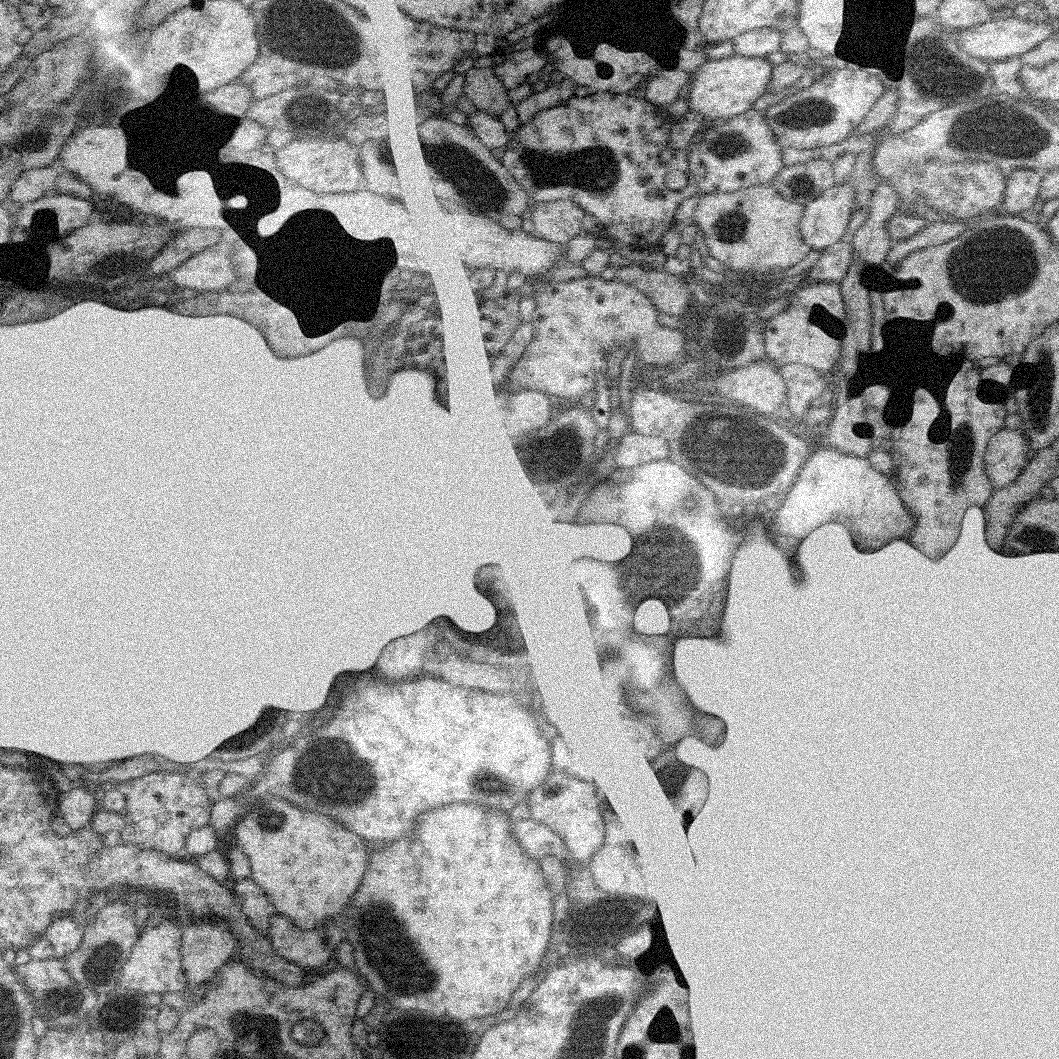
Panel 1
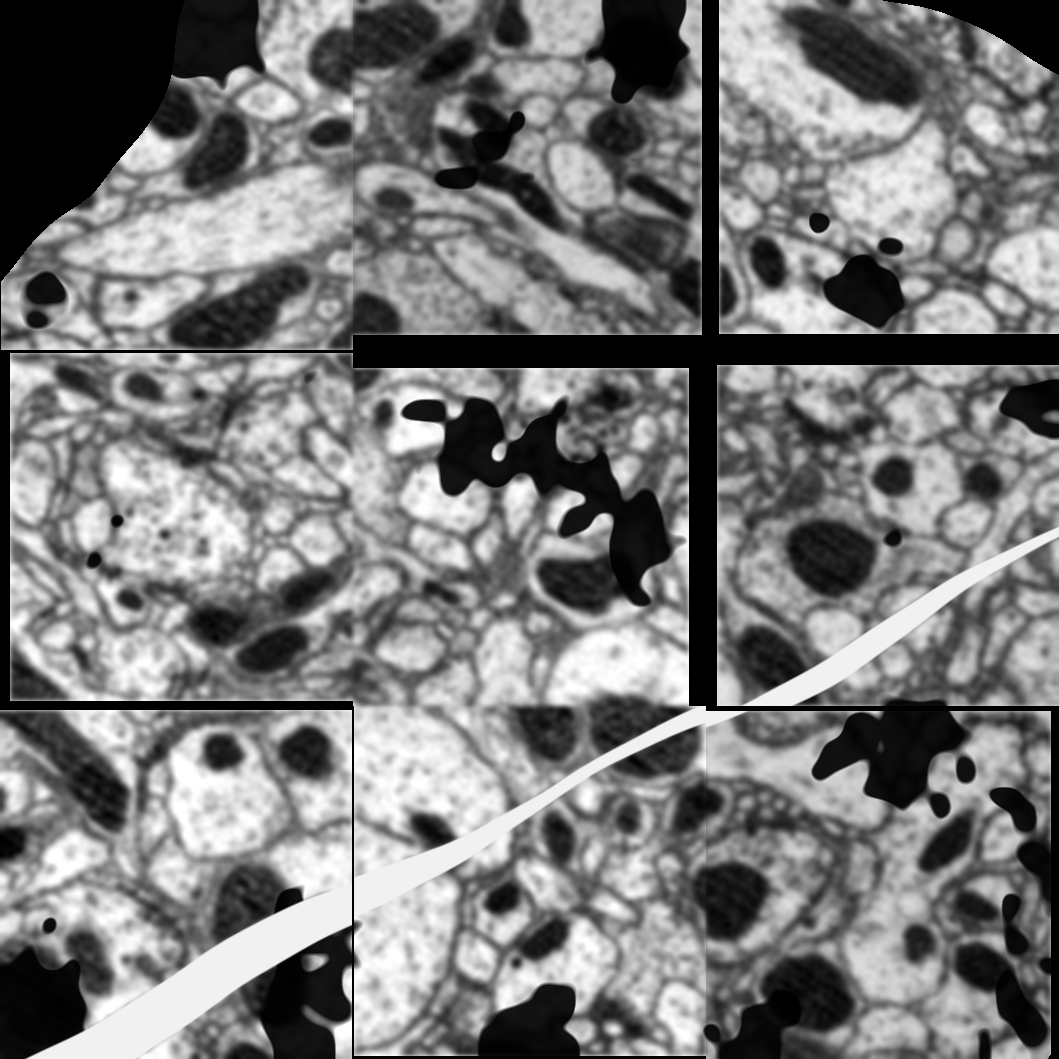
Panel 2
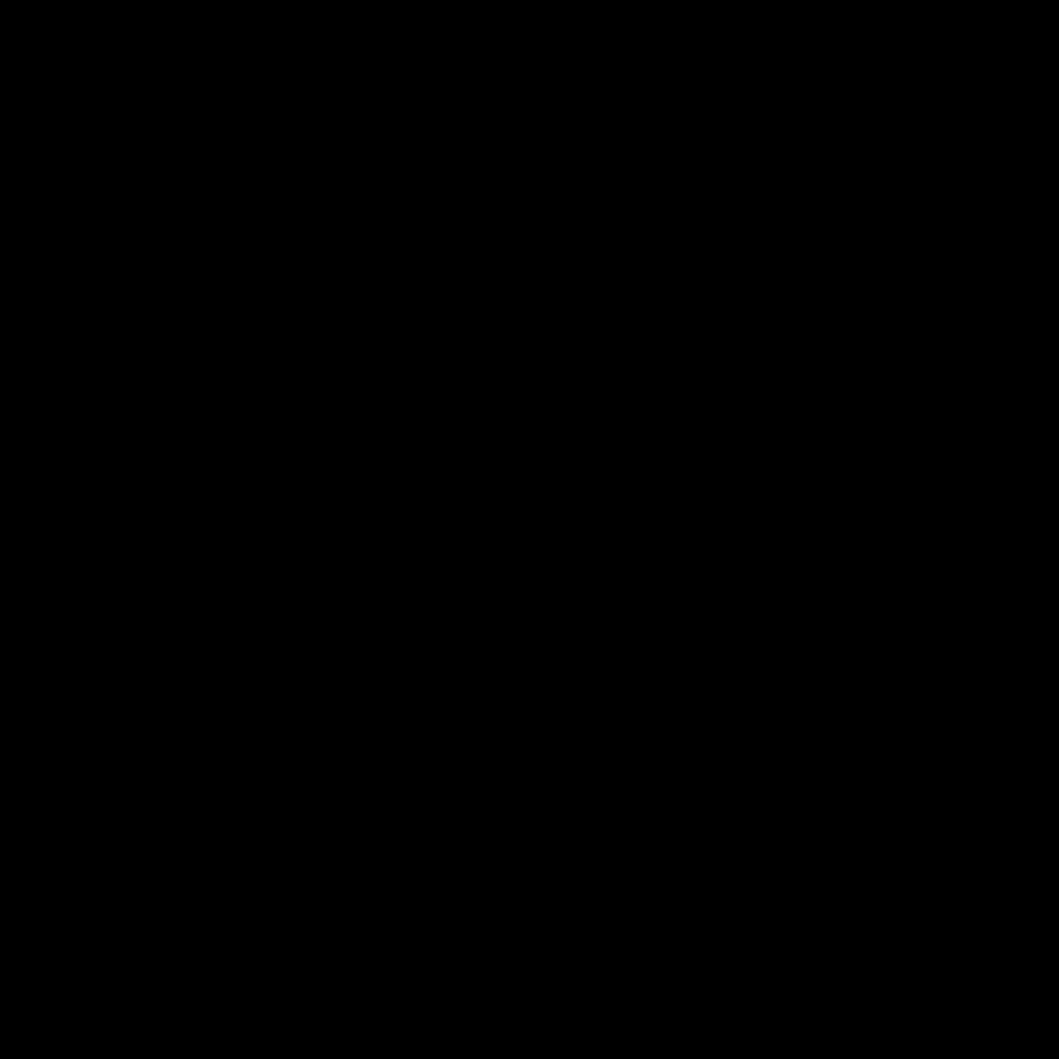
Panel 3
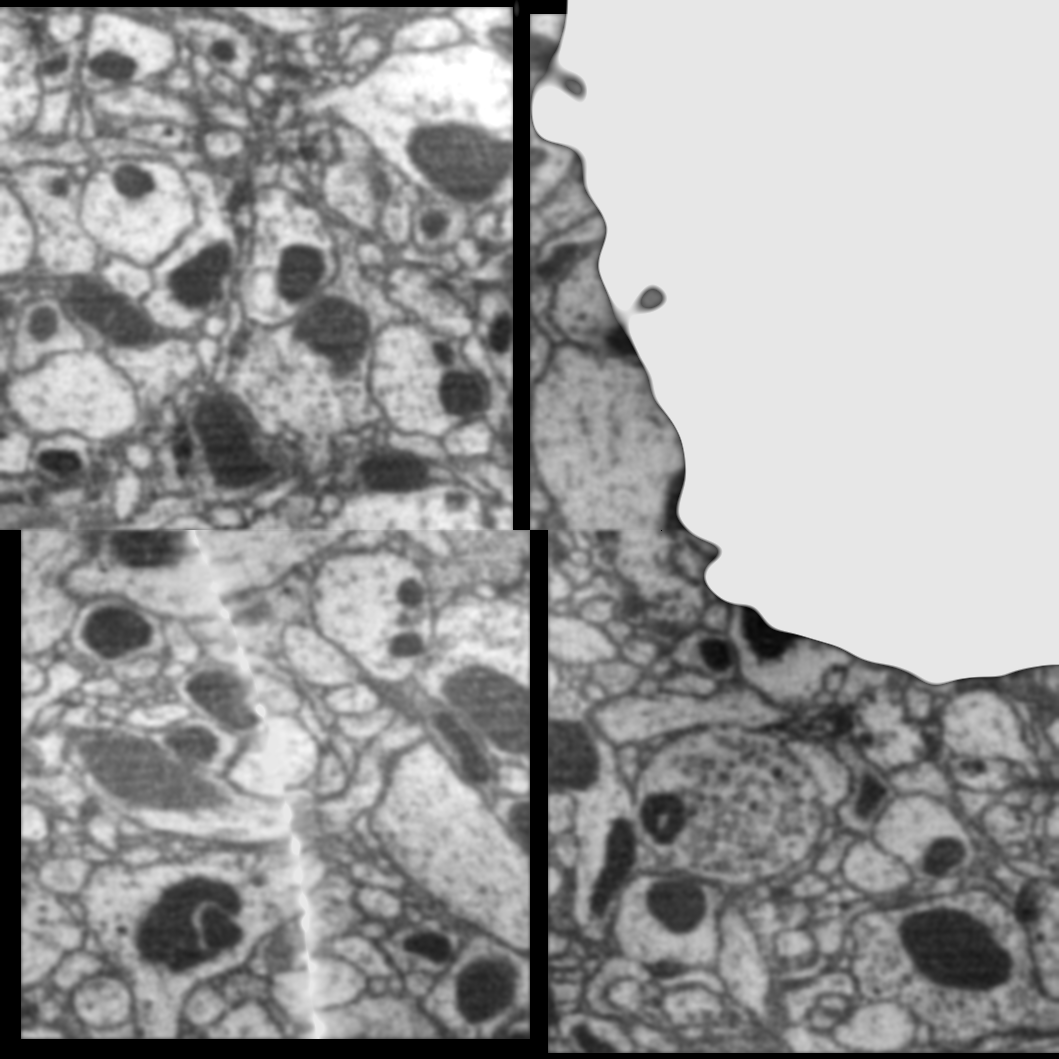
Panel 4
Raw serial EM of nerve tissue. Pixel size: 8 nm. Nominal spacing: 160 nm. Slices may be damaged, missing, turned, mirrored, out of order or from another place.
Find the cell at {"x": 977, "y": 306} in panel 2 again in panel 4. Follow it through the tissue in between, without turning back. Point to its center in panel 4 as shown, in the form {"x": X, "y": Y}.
{"x": 979, "y": 724}

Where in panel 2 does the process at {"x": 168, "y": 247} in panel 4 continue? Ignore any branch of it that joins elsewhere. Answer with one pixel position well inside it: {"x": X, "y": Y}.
{"x": 893, "y": 952}

